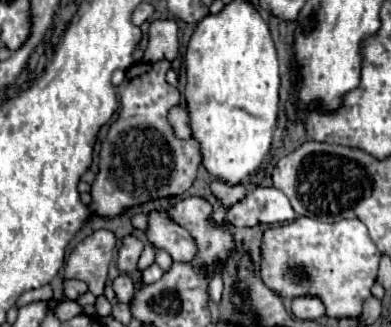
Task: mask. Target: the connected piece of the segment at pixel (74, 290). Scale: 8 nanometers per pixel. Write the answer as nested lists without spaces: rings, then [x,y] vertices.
[[[73,279],[73,281],[65,281],[65,283],[63,283],[63,293],[65,293],[65,297],[67,297],[67,299],[73,299],[73,301],[75,301],[79,295],[83,295],[87,289],[89,289],[89,287],[87,287],[87,283],[83,283],[83,281],[75,281],[75,279]]]

